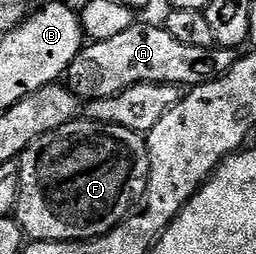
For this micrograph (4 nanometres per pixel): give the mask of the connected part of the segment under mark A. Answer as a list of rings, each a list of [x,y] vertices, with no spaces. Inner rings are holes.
[[[137,23],[122,31],[122,35],[114,35],[114,39],[85,44],[67,71],[66,84],[88,101],[113,97],[135,85],[195,87],[222,79],[231,71],[237,59],[237,50],[225,45],[190,47],[190,43],[174,39],[163,24]]]

